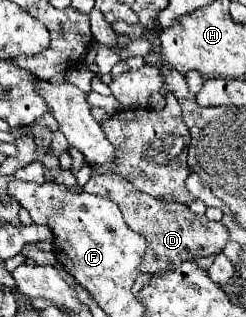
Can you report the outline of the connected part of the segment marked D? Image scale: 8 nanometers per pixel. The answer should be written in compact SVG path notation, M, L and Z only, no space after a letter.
M119 174L91 176L91 180L85 184L85 190L91 192L91 194L105 196L105 198L117 202L127 226L133 232L141 234L149 242L139 272L157 274L157 272L163 272L163 270L177 268L183 260L219 254L229 240L229 232L223 224L209 222L205 216L193 214L185 204L175 204L175 202L165 202L165 200L151 198L149 194L135 190L135 186Z

